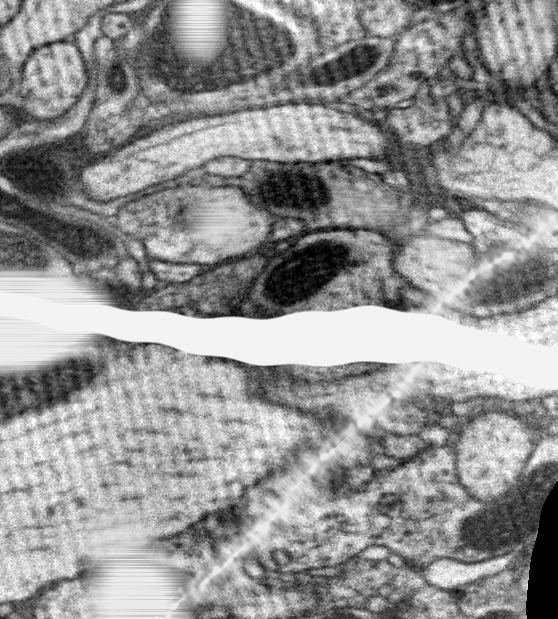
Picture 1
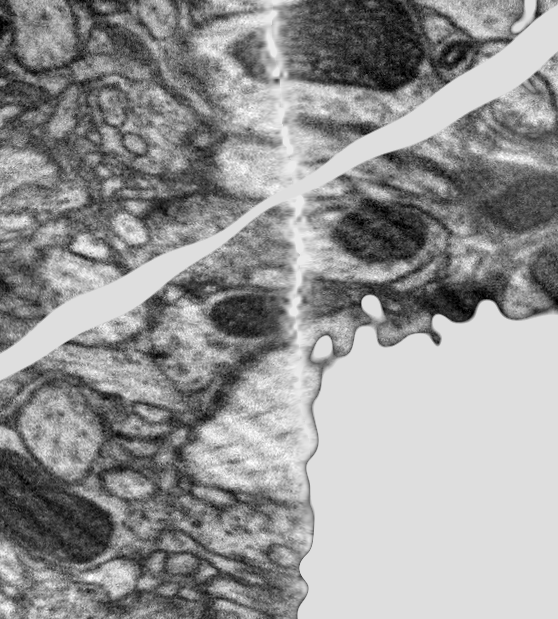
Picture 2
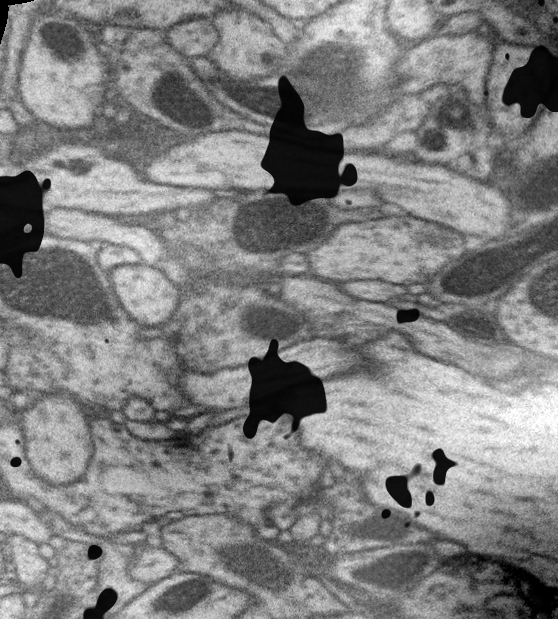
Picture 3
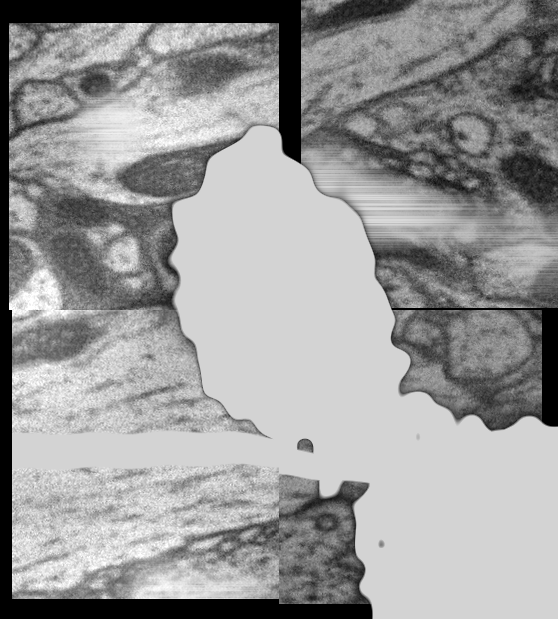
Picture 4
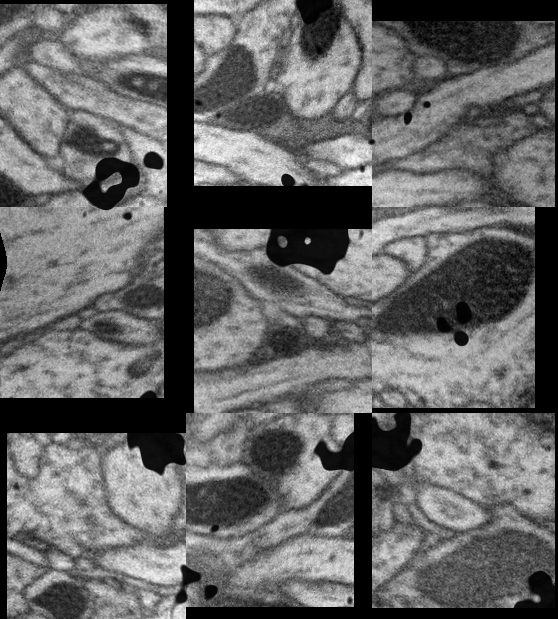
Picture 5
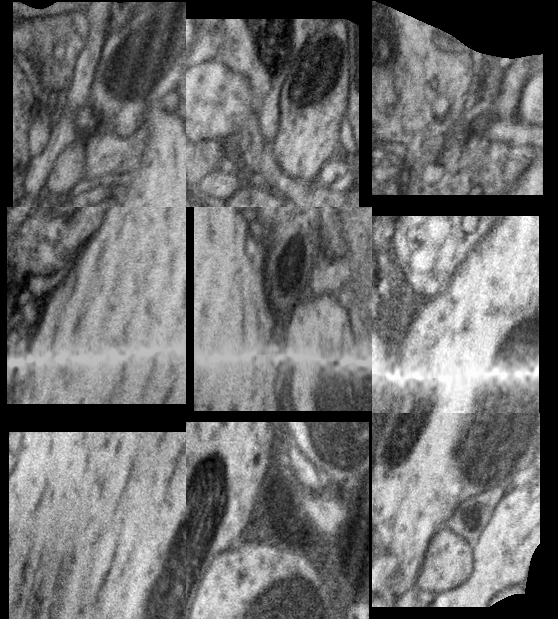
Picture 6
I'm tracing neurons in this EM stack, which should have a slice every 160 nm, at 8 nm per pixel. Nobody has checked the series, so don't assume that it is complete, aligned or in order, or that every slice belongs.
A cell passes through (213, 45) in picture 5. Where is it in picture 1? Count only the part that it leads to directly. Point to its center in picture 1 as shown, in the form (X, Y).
(384, 14)

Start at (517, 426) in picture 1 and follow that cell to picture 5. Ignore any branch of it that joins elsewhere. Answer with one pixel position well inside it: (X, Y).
(141, 483)

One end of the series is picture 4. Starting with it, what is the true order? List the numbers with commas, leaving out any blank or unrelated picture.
4, 6, 2, 1, 3, 5

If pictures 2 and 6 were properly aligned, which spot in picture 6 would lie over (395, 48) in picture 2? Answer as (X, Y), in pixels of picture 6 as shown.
(477, 461)

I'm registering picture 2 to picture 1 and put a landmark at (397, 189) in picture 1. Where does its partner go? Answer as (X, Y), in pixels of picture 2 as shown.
(153, 222)

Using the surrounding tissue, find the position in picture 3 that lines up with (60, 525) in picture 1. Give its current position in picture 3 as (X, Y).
(505, 515)

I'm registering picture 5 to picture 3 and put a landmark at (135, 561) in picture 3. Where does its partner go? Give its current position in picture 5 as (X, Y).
(62, 593)

